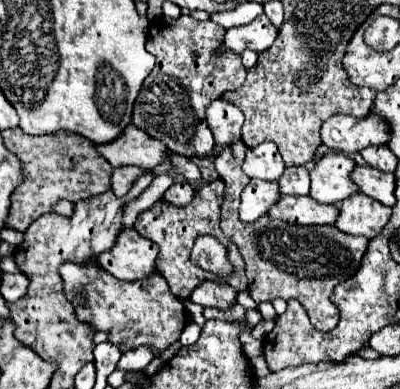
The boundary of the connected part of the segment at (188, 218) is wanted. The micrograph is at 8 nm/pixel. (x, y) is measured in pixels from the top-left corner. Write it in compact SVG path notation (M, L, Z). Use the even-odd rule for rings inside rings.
M218 178L210 184L204 184L188 206L178 208L178 206L158 200L150 210L142 212L134 224L134 230L138 234L142 234L144 238L158 244L160 250L158 250L158 258L156 258L156 270L166 278L172 294L176 294L178 298L188 298L202 280L214 280L214 276L210 272L204 272L202 268L198 268L190 262L190 250L192 250L194 240L200 234L214 234L222 242L230 242L230 238L226 238L224 232L220 230L222 194L224 194L224 182Z

